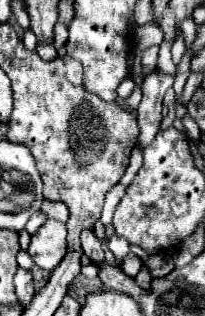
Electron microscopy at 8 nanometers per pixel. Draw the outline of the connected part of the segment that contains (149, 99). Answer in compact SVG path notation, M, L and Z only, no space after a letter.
M152 71L150 75L146 75L144 83L142 83L142 101L138 105L138 143L140 147L146 147L154 141L156 133L160 131L160 123L162 123L162 99L164 93L173 86L175 81L174 75L160 73L160 71Z

